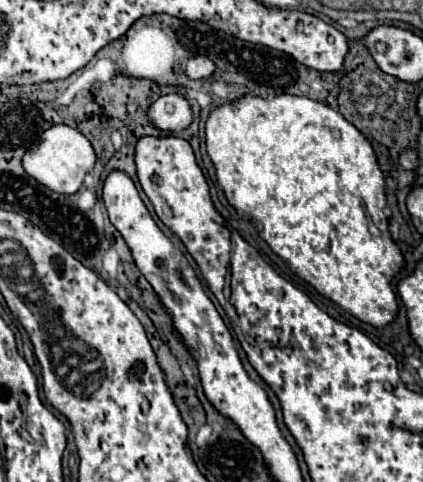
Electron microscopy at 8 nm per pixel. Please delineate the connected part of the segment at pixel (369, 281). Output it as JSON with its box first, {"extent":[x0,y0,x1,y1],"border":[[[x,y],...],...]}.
{"extent":[205,94,405,328],"border":[[[281,94],[281,96],[275,96],[275,98],[267,98],[267,100],[257,98],[257,96],[245,96],[241,100],[227,102],[227,104],[215,108],[209,114],[209,120],[207,120],[207,126],[205,126],[205,144],[207,144],[209,156],[211,156],[213,164],[215,164],[217,180],[219,180],[229,204],[259,230],[261,238],[271,246],[271,250],[277,256],[281,256],[299,278],[303,278],[321,296],[333,300],[345,312],[353,314],[361,322],[383,328],[383,326],[389,326],[395,320],[395,316],[399,312],[399,304],[397,304],[395,292],[391,288],[391,280],[393,280],[395,274],[399,274],[405,268],[405,258],[403,258],[401,250],[397,248],[397,244],[393,242],[391,232],[389,232],[389,220],[385,216],[385,206],[387,206],[385,178],[383,178],[383,172],[379,168],[377,156],[375,156],[373,146],[369,144],[369,140],[351,122],[347,122],[339,112],[335,112],[327,104],[315,102],[315,100],[307,98],[307,96]]]}

